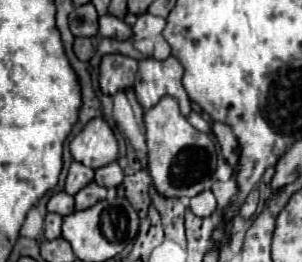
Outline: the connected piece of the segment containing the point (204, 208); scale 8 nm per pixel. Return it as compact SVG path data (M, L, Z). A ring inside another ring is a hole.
M203 191L203 193L195 195L195 197L191 199L189 209L191 209L197 217L207 217L207 215L211 215L211 213L215 211L215 197L213 197L213 193L211 193L211 191Z

